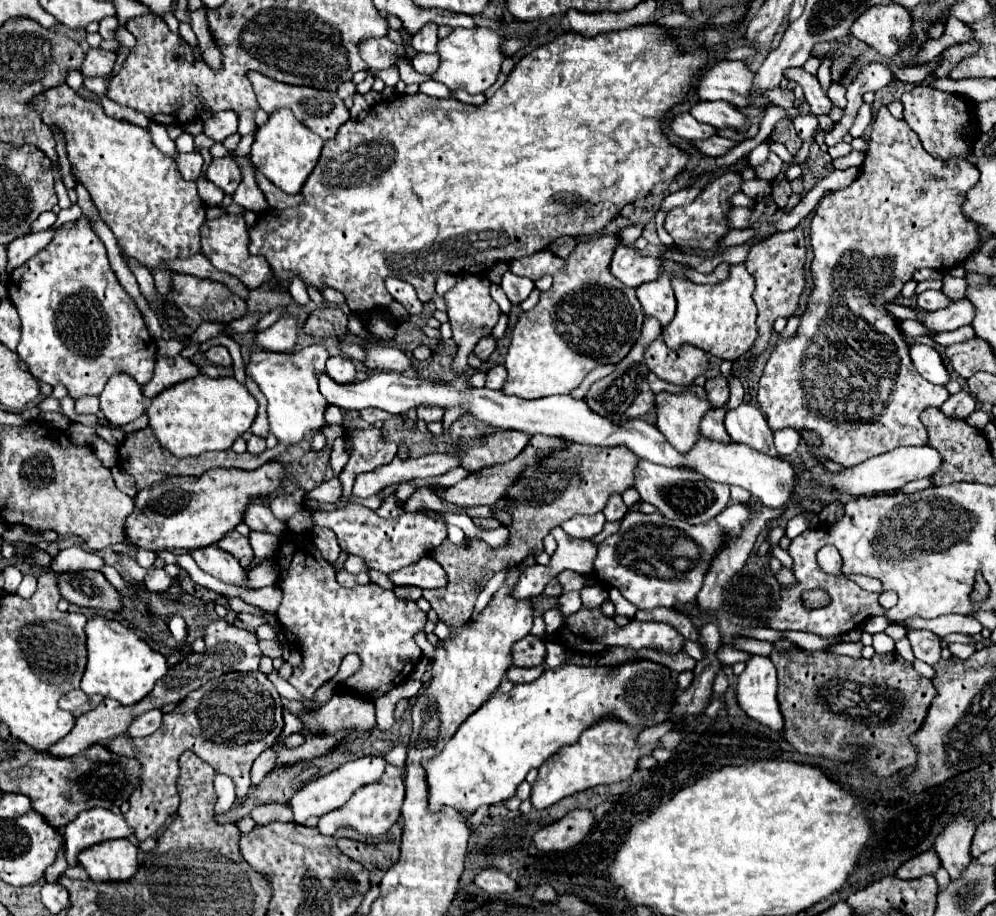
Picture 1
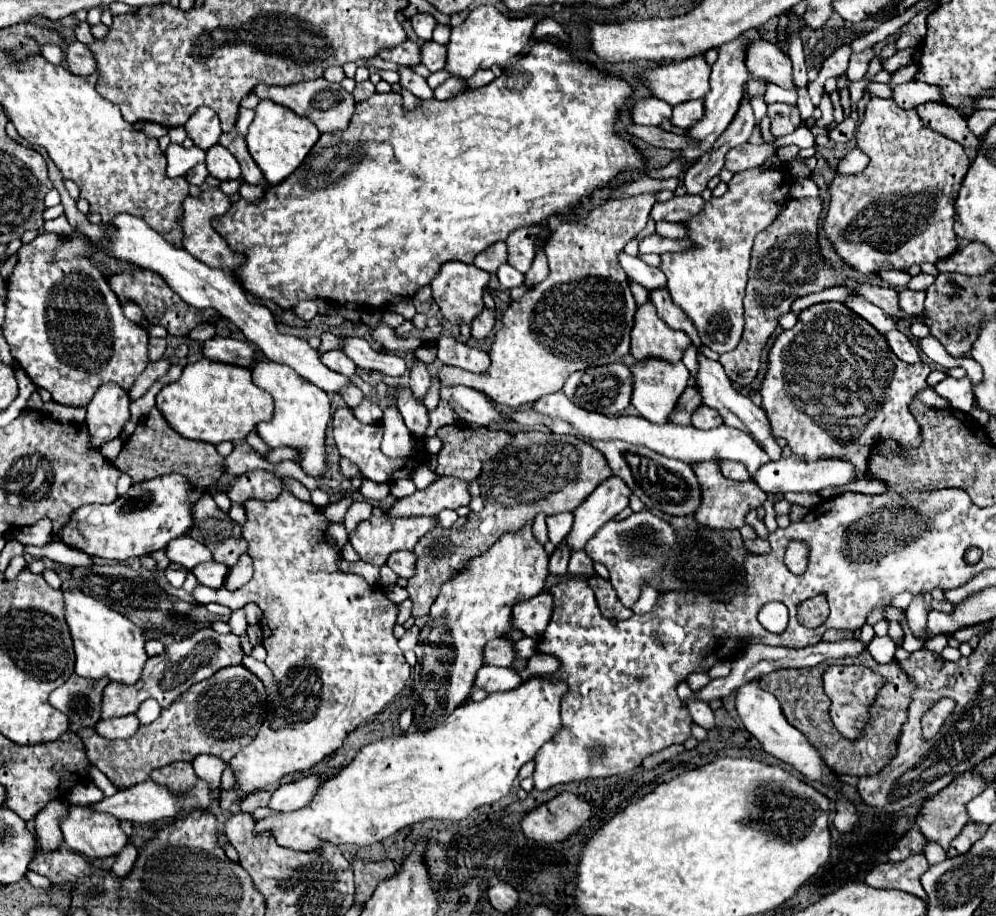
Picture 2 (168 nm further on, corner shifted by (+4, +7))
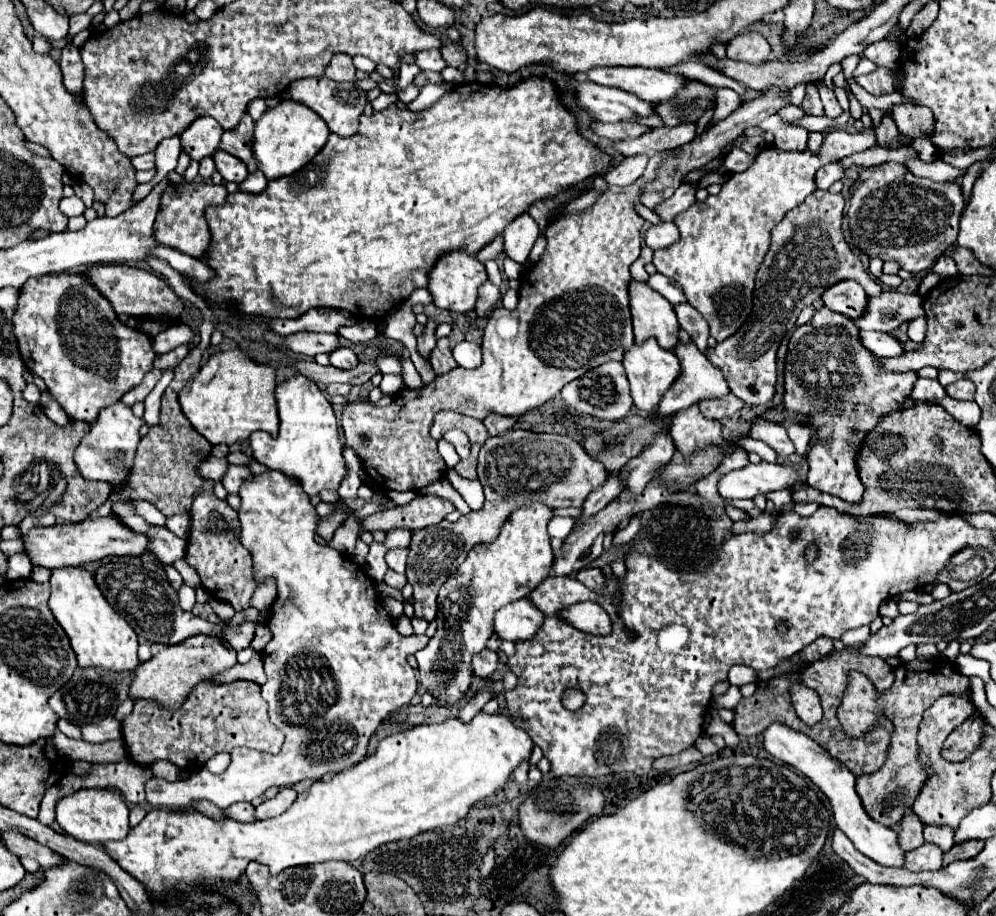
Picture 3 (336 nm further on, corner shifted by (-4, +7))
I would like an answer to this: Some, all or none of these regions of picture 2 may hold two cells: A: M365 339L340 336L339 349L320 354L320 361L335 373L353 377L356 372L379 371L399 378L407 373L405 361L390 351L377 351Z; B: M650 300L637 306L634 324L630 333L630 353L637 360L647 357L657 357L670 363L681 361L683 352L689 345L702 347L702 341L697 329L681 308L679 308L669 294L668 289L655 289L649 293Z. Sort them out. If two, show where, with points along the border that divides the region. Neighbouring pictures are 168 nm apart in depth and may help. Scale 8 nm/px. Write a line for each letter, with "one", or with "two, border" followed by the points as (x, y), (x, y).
A: two, border (339, 349), (350, 359), (359, 369)
B: two, border (650, 299), (656, 314), (672, 328), (681, 330), (691, 343)

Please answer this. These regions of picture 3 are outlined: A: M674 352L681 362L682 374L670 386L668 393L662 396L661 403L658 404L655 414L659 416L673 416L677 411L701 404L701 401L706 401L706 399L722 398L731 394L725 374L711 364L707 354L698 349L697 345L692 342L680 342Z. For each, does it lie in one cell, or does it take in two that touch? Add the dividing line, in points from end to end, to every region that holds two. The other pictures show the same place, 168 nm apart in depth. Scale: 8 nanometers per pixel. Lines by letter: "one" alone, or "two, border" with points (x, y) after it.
A: one

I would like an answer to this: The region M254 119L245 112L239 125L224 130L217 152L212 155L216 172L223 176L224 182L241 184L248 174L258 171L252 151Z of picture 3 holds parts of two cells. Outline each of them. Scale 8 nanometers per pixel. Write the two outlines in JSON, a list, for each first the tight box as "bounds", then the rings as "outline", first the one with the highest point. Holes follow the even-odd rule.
[{"bounds":[219,112,258,174],"outline":[[[245,112],[239,125],[230,130],[224,130],[219,148],[232,154],[247,165],[248,174],[258,171],[255,156],[252,151],[254,136],[254,119]]]},{"bounds":[212,148,247,185],"outline":[[[220,148],[212,155],[212,158],[216,166],[216,172],[223,176],[224,182],[231,181],[231,183],[239,185],[247,178],[247,165],[241,159],[222,151]]]}]

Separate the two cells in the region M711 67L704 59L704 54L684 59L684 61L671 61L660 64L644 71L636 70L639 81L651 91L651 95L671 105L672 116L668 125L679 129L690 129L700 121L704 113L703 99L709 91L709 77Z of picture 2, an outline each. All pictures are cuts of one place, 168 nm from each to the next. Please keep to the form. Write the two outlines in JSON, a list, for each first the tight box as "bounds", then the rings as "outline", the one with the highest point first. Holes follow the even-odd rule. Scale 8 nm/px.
[{"bounds":[636,54,710,108],"outline":[[[701,54],[644,71],[636,70],[636,74],[653,97],[665,101],[672,108],[685,101],[703,100],[710,89],[710,70],[704,54]]]},{"bounds":[668,100,704,129],"outline":[[[702,100],[685,101],[672,107],[672,116],[668,125],[679,129],[690,129],[697,121],[700,121],[704,113]]]}]

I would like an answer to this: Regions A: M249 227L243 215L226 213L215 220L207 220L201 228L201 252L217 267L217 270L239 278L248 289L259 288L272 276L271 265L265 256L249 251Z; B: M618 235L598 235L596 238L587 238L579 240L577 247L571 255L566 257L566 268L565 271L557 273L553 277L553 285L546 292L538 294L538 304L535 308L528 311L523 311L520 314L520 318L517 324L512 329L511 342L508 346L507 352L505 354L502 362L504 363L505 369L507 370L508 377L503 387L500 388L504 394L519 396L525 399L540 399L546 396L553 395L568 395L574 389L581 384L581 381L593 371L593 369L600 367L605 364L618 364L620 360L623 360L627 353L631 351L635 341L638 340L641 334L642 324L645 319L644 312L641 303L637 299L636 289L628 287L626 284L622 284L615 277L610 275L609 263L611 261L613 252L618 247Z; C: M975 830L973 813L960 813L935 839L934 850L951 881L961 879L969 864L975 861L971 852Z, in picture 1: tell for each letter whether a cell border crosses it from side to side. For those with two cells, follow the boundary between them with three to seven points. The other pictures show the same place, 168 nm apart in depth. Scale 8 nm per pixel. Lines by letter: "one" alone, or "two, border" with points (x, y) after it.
A: one
B: one
C: one

